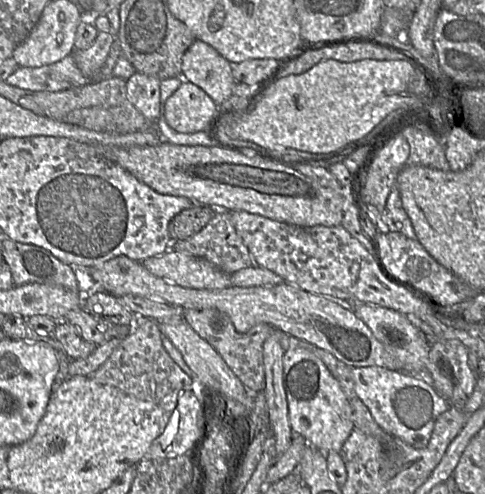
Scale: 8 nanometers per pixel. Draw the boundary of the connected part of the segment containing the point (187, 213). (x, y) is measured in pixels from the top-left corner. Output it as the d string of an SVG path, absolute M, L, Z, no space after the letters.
M194 205L175 215L168 224L172 240L188 239L201 231L216 214L216 209L207 205Z

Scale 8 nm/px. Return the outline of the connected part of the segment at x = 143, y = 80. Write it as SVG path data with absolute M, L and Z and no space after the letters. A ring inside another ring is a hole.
M137 71L126 80L126 93L129 101L153 124L162 115L160 81L155 76Z

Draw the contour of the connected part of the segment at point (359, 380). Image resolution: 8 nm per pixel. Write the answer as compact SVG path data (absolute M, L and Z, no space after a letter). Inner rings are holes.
M379 366L351 367L354 390L369 409L377 424L388 434L400 438L414 448L427 446L436 418L450 404L420 377Z

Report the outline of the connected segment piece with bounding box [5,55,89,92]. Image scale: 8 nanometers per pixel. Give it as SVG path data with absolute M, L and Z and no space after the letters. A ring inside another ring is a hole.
M72 55L41 67L18 67L5 82L26 90L50 92L89 83Z

